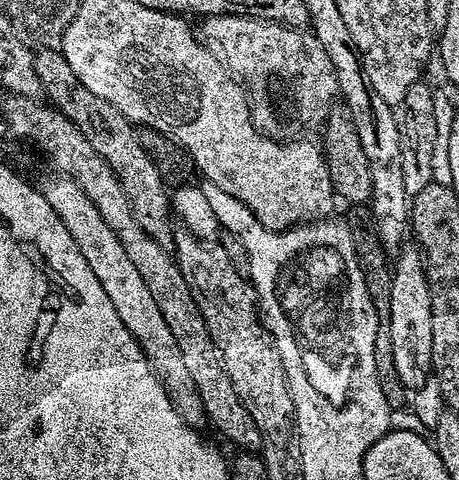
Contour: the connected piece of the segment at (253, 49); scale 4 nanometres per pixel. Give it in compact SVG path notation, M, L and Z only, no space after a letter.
M209 16L202 23L202 39L217 49L224 65L238 77L249 93L251 118L263 135L283 138L288 134L298 133L295 131L306 124L322 125L326 121L328 110L339 96L339 83L333 62L329 62L329 54L325 54L321 42L317 42L310 31L289 28L271 20L258 20L255 16Z

